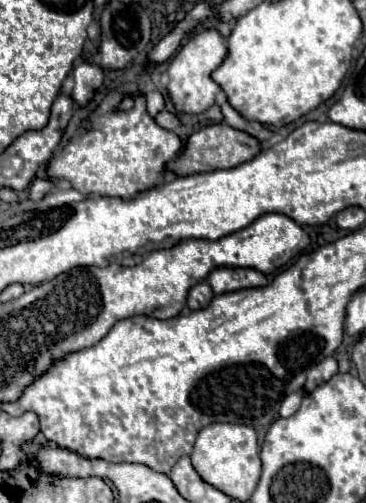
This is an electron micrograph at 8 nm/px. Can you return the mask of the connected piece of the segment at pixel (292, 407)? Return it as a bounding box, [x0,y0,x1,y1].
[279,389,305,417]

